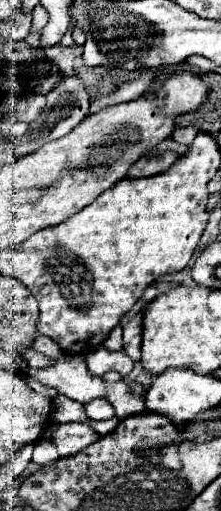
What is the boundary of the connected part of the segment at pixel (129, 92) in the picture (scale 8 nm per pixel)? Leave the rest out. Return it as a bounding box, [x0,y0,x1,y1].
[89,72,157,114]

